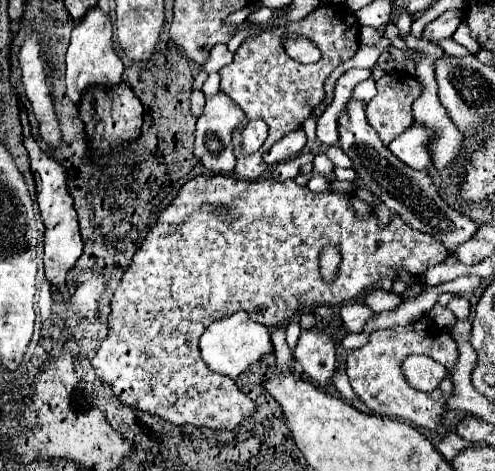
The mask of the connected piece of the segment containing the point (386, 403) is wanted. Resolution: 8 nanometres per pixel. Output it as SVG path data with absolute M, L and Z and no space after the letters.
M425 316L409 326L393 326L387 330L377 330L371 334L371 340L365 346L351 350L347 356L349 382L351 382L353 390L357 392L357 396L375 414L413 422L427 430L435 430L441 414L445 412L445 400L451 396L453 382L447 376L433 392L419 392L419 390L409 388L401 374L401 368L399 368L403 358L409 354L425 354L425 356L433 358L435 362L441 362L447 368L447 372L451 372L451 368L455 366L455 360L459 356L457 344L451 338L451 334L447 330L437 328L437 324L429 316Z

